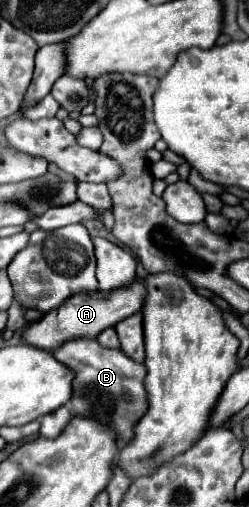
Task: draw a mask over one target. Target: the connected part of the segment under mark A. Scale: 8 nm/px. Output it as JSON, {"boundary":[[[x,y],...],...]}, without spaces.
{"boundary":[[[136,277],[136,285],[132,289],[116,289],[116,293],[76,293],[68,297],[58,309],[52,309],[46,313],[40,321],[32,323],[24,331],[24,341],[28,345],[54,351],[58,345],[68,341],[68,337],[96,337],[100,331],[114,327],[118,321],[138,313],[144,305],[144,283],[140,277]]]}

